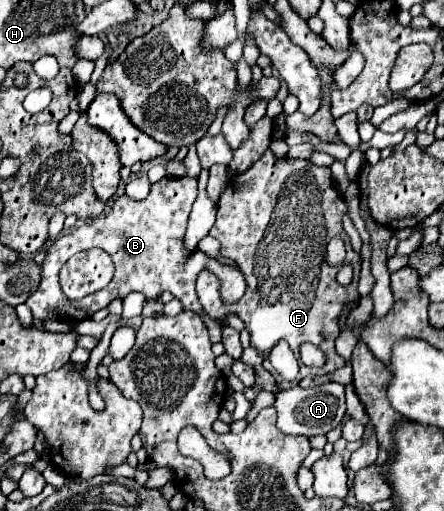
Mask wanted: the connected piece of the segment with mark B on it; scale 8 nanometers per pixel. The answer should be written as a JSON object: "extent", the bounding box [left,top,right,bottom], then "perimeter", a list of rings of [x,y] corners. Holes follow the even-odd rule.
{"extent":[25,177,245,343],"perimeter":[[[163,177],[161,181],[157,181],[155,185],[151,185],[151,193],[147,199],[143,201],[135,201],[127,195],[121,195],[115,203],[113,203],[113,209],[109,211],[107,217],[97,217],[93,219],[91,223],[83,223],[79,225],[77,229],[71,229],[69,233],[61,235],[59,239],[53,241],[53,245],[49,247],[47,251],[47,259],[43,261],[43,273],[41,273],[41,285],[39,289],[25,301],[25,305],[31,309],[33,317],[35,319],[57,319],[57,321],[83,321],[83,319],[89,319],[95,311],[99,309],[105,309],[109,305],[111,299],[115,297],[125,297],[127,293],[131,291],[141,291],[145,297],[159,297],[163,291],[169,291],[173,293],[181,303],[183,303],[183,309],[189,309],[189,311],[195,311],[201,315],[201,319],[205,321],[207,329],[209,329],[209,337],[211,337],[211,343],[217,343],[221,341],[221,325],[211,319],[199,299],[197,299],[197,293],[195,293],[195,279],[197,279],[197,273],[201,269],[205,269],[213,273],[220,281],[221,288],[220,294],[225,303],[235,303],[243,297],[245,293],[245,277],[241,273],[241,269],[232,268],[226,265],[221,264],[214,258],[210,258],[205,253],[199,253],[199,251],[185,251],[183,249],[183,235],[185,235],[185,227],[187,227],[187,217],[189,217],[189,211],[191,211],[191,205],[197,197],[197,179],[191,179],[191,177],[181,177],[181,179],[173,179],[173,177]],[[93,247],[101,247],[103,251],[107,251],[115,263],[115,275],[111,279],[111,283],[99,291],[99,293],[93,293],[93,295],[87,295],[85,299],[67,299],[65,295],[55,295],[57,291],[61,293],[61,287],[59,287],[59,271],[61,267],[67,263],[69,257],[73,257],[75,253],[79,253],[81,249],[93,249]]]}

